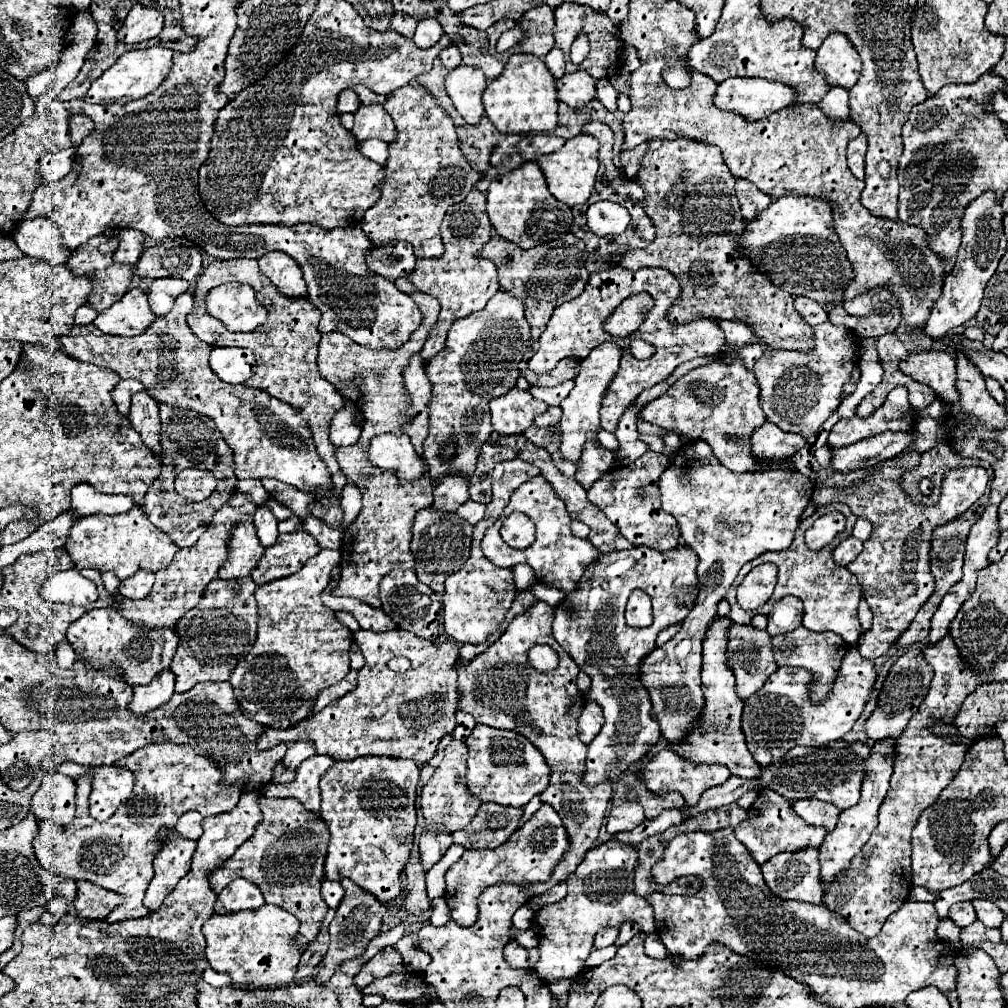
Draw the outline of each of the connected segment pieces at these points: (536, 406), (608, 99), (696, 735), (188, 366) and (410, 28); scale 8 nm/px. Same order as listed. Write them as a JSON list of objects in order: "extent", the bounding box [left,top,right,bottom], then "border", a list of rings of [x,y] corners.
[{"extent":[489,387,547,435],"border":[[[513,387],[507,395],[489,403],[493,431],[499,435],[521,435],[533,425],[533,419],[547,411],[543,401],[537,401],[529,391]]]},{"extent":[597,79,617,111],"border":[[[599,79],[597,81],[597,99],[611,111],[617,111],[617,91],[613,89],[613,85],[607,79]]]},{"extent":[671,617,760,779],"border":[[[715,617],[711,627],[707,627],[703,639],[703,667],[701,667],[701,687],[703,687],[703,715],[699,715],[699,723],[687,731],[687,739],[683,743],[671,743],[671,749],[697,765],[725,765],[737,777],[753,779],[760,773],[760,765],[751,757],[745,737],[741,731],[741,713],[743,699],[739,699],[735,691],[735,675],[727,667],[725,651],[729,641],[729,627],[733,621],[729,617]]]},{"extent":[61,293,333,495],"border":[[[191,293],[179,295],[167,315],[157,317],[143,335],[135,337],[103,335],[95,325],[75,325],[71,335],[61,337],[61,347],[69,357],[83,363],[111,367],[121,375],[121,379],[141,381],[145,391],[161,403],[187,407],[211,417],[233,451],[237,479],[273,477],[307,491],[309,495],[333,495],[331,473],[319,459],[309,423],[301,419],[299,411],[265,391],[247,389],[245,385],[227,385],[213,375],[209,369],[211,347],[189,331],[185,321],[193,309],[193,301]]]},{"extent":[389,13,417,37],"border":[[[395,13],[393,15],[393,19],[391,19],[391,25],[389,25],[393,31],[397,31],[397,33],[401,33],[401,35],[405,35],[405,37],[413,37],[413,33],[415,33],[415,27],[417,27],[417,21],[415,19],[411,19],[409,15],[403,15],[403,13]]]}]

